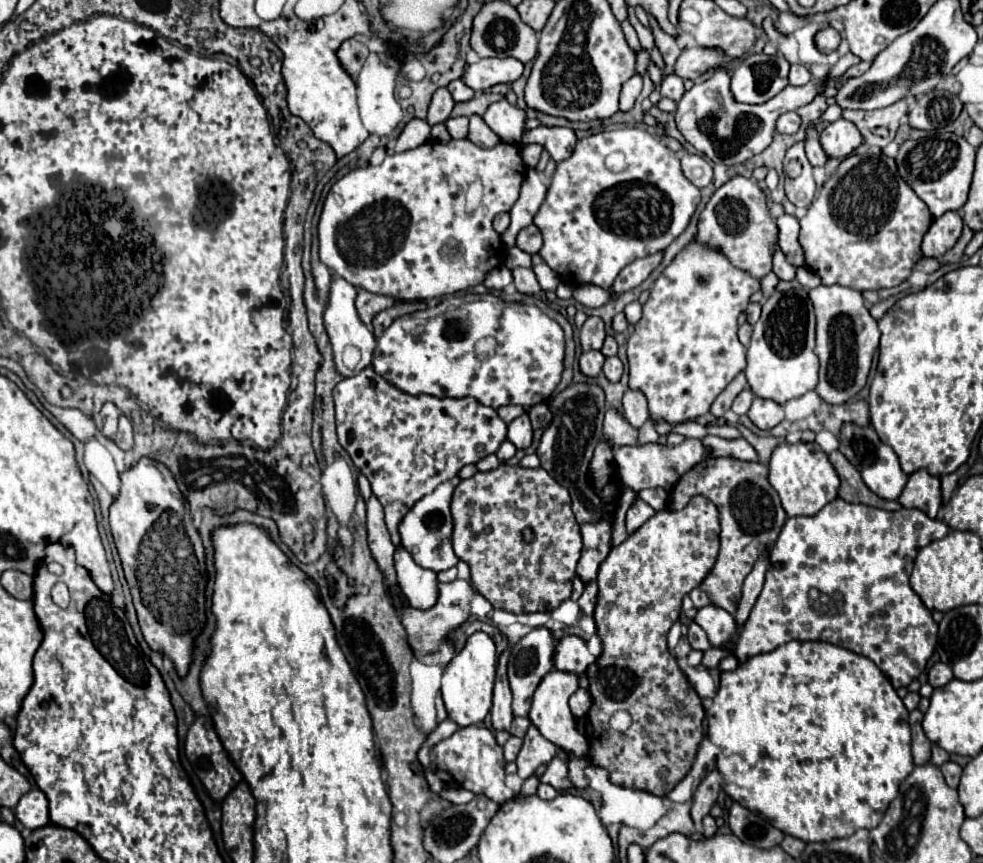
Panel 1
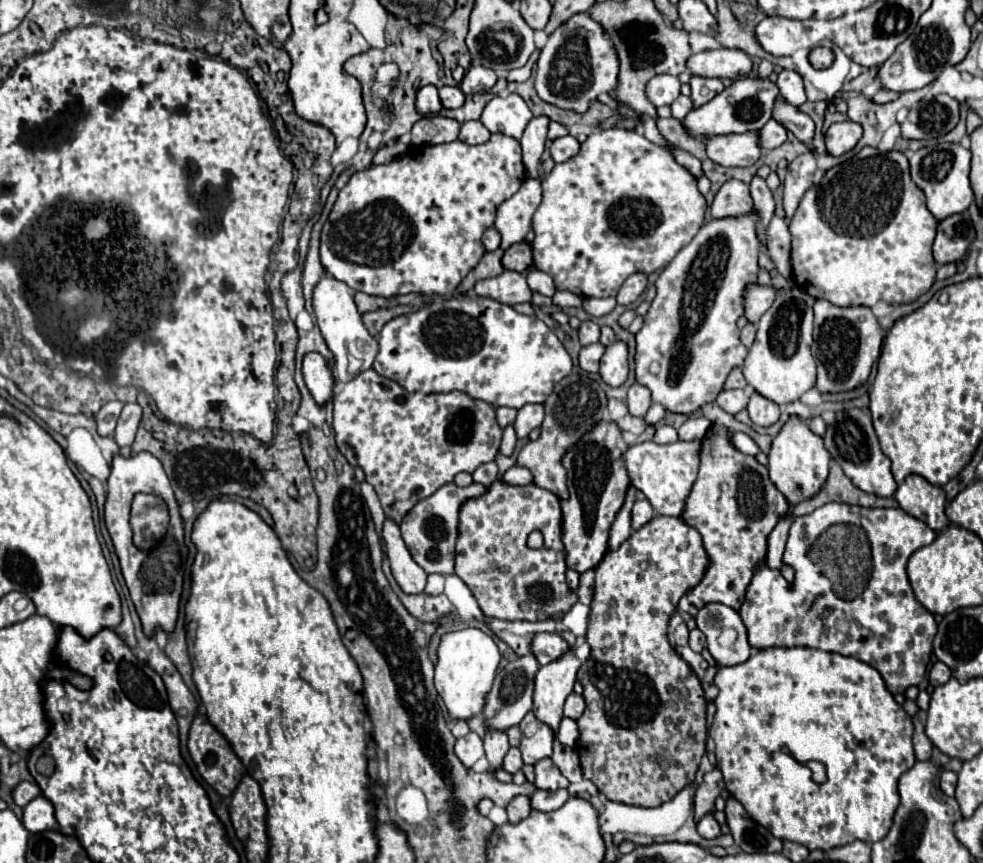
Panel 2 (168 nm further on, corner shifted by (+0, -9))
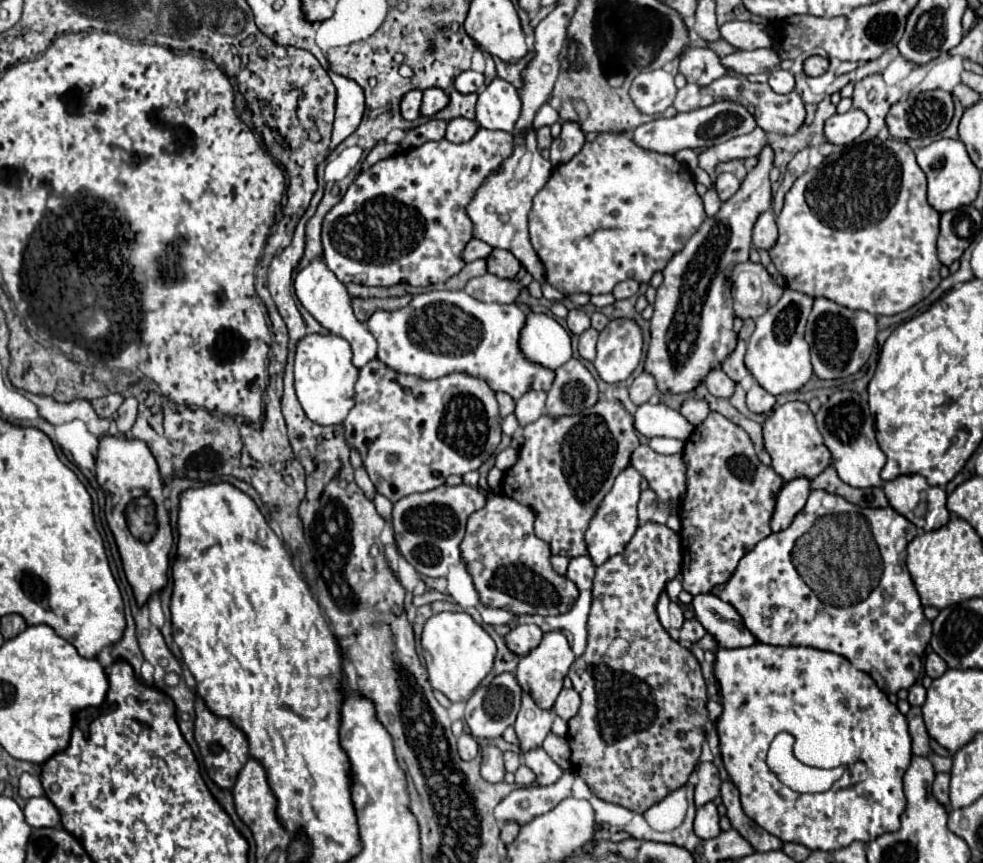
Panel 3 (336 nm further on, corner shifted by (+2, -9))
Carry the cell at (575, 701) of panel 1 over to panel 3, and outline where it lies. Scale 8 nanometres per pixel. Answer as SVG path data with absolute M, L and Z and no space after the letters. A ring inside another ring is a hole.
M563 689L563 691L559 693L559 697L557 697L557 701L555 701L553 711L555 711L561 719L569 721L573 715L577 715L579 705L581 705L579 693L577 693L575 689Z

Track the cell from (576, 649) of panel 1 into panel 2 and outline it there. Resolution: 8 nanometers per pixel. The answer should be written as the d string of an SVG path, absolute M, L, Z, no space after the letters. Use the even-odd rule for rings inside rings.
M535 633L531 639L531 653L539 665L561 657L567 649L569 645L557 633Z

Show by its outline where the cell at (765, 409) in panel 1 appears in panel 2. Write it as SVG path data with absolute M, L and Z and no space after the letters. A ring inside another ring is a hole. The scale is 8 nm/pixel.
M759 393L751 395L747 411L749 411L751 421L755 425L761 425L761 427L769 427L779 419L779 407L773 401L769 401L763 395L759 395Z

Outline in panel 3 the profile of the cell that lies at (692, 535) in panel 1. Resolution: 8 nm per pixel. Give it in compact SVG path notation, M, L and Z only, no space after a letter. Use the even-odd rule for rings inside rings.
M653 521L639 525L625 551L613 555L595 569L591 589L593 603L587 623L587 649L579 659L575 659L569 671L573 689L581 695L579 713L569 719L567 735L571 743L573 771L599 799L617 803L635 813L645 813L671 791L687 783L687 777L693 773L699 761L701 745L705 741L707 689L701 675L701 665L687 649L669 637L655 611L667 583L681 573L681 561L683 551L677 531ZM621 635L629 643L627 651L611 657L609 649Z

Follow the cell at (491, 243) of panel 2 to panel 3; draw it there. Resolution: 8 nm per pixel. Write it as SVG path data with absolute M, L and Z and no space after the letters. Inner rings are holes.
M471 239L463 251L463 259L469 263L469 261L475 261L475 259L487 259L491 255L493 247L489 247L485 241L481 239Z

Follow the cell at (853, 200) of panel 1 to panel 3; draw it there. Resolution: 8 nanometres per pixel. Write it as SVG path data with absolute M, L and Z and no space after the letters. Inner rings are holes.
M871 139L871 141L865 141L865 143L853 143L849 147L843 147L843 149L835 151L833 155L825 157L823 163L817 169L805 171L805 175L801 175L793 183L791 191L785 195L783 211L777 217L779 239L777 239L775 247L769 251L771 261L777 267L777 271L785 277L789 289L805 293L813 299L825 297L825 299L835 301L837 305L843 305L843 307L849 307L849 309L865 309L873 315L895 315L895 313L901 313L905 309L911 309L913 305L923 301L941 281L941 277L939 277L941 263L937 259L937 249L935 249L935 241L937 241L937 235L939 235L939 215L937 215L937 211L933 211L933 207L929 207L925 193L927 193L925 173L921 171L921 167L917 167L915 153L907 143L897 141L897 139L887 139L887 141Z

